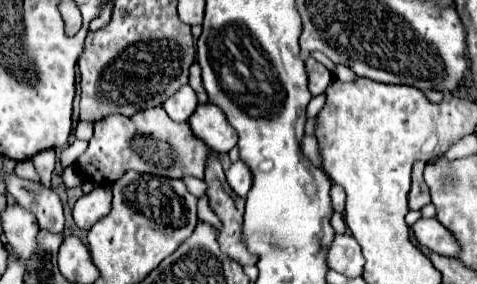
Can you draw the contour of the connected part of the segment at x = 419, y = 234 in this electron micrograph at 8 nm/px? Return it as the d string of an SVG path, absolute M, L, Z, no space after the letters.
M421 218L411 228L415 232L417 242L429 248L431 252L437 252L443 256L459 256L461 252L459 240L437 218L429 218L429 220Z

